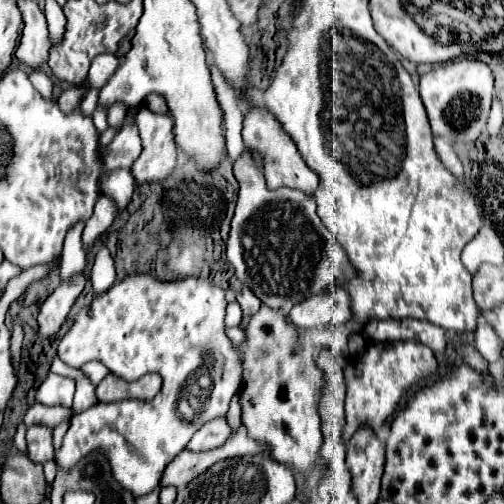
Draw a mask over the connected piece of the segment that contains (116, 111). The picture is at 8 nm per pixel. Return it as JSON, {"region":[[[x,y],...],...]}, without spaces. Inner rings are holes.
{"region":[[[114,103],[110,109],[108,109],[108,125],[112,129],[120,129],[122,123],[124,123],[124,117],[126,117],[126,105],[124,103]]]}

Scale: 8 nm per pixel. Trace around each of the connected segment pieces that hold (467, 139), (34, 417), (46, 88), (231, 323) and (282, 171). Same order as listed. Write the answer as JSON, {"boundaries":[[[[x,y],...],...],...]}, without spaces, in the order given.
{"boundaries":[[[[456,59],[422,75],[420,97],[426,107],[434,137],[450,137],[458,143],[474,143],[482,135],[488,121],[490,105],[494,99],[492,85],[492,71],[484,63],[470,59]]],[[[34,403],[26,417],[24,417],[24,423],[26,425],[32,425],[32,423],[40,423],[40,425],[48,425],[48,427],[56,427],[60,425],[62,421],[70,419],[72,417],[72,411],[68,407],[48,407],[48,405],[42,405],[42,403]]],[[[30,71],[28,79],[32,79],[32,85],[34,85],[46,99],[50,99],[50,95],[52,95],[52,81],[46,77],[46,73],[42,73],[42,71]]],[[[230,303],[226,309],[226,327],[238,327],[242,321],[242,311],[238,303]]],[[[250,109],[244,115],[244,129],[242,129],[242,137],[246,147],[256,149],[262,155],[262,169],[264,169],[264,177],[266,177],[266,185],[270,189],[278,189],[278,187],[294,187],[304,191],[306,195],[312,195],[318,187],[318,177],[314,171],[310,171],[304,163],[304,159],[300,157],[292,137],[282,133],[282,125],[280,121],[276,121],[276,117],[268,111],[268,109]]]]}

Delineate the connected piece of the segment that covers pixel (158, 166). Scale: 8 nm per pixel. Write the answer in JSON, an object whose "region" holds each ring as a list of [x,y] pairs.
{"region":[[[140,105],[134,115],[134,125],[140,131],[144,151],[132,165],[132,175],[138,185],[164,181],[178,165],[178,149],[172,133],[172,117],[152,113]]]}

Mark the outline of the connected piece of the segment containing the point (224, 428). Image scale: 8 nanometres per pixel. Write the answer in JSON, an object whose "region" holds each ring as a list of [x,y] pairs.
{"region":[[[218,417],[218,419],[212,419],[208,421],[206,425],[202,425],[192,441],[188,443],[188,449],[194,449],[194,451],[206,451],[206,449],[214,449],[214,447],[220,447],[228,435],[230,435],[230,425],[226,421],[226,417]]]}

